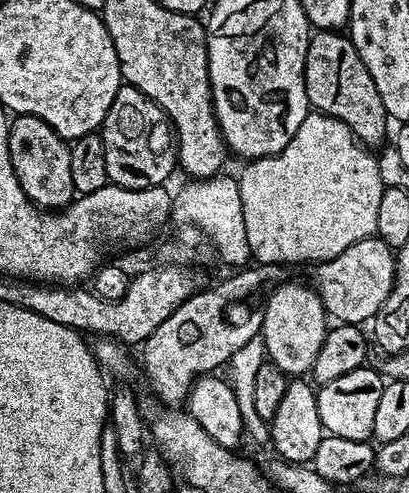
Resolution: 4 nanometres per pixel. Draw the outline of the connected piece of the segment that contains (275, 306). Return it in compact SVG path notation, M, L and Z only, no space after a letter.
M289 280L276 287L267 295L262 306L264 323L260 334L264 339L264 352L267 361L273 362L289 376L304 376L311 371L314 356L322 348L322 340L328 335L330 319L322 300L311 285Z

